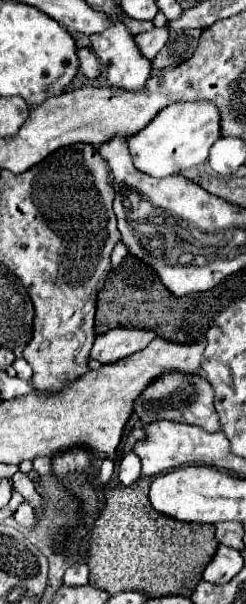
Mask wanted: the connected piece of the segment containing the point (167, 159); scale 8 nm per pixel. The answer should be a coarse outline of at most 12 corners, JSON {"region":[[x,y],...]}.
{"region":[[172,103],[128,139],[138,171],[208,161],[214,103]]}

